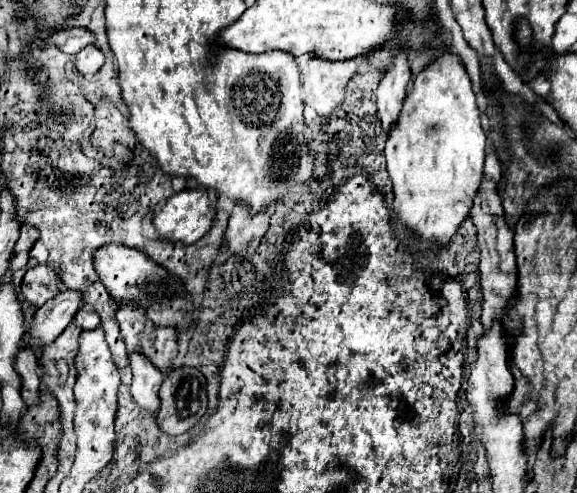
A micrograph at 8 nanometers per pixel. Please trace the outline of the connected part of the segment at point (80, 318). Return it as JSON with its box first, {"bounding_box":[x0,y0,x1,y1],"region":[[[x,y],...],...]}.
{"bounding_box":[74,304,100,330],"region":[[[82,304],[80,312],[74,316],[74,324],[80,326],[82,330],[92,330],[100,324],[100,316],[88,304]]]}

